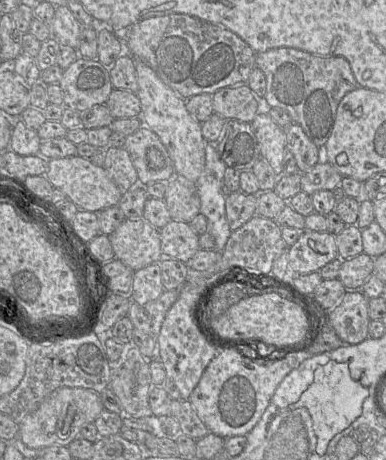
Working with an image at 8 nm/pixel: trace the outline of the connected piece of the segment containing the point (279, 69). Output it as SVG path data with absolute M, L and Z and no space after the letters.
M279 47L257 53L256 66L266 78L266 93L262 104L266 108L281 108L301 126L311 141L322 148L331 135L340 101L359 85L349 62L344 57L318 56L309 52Z

